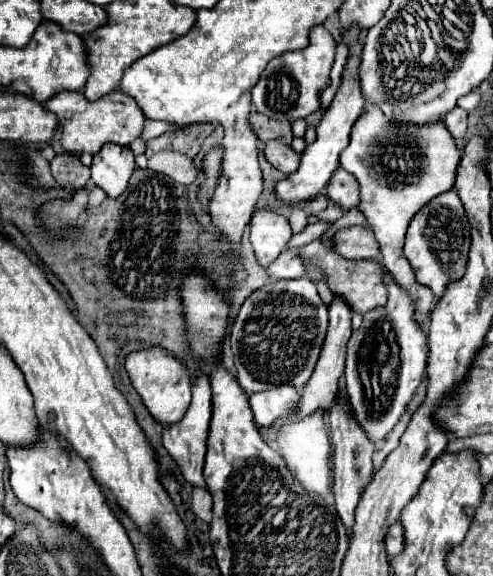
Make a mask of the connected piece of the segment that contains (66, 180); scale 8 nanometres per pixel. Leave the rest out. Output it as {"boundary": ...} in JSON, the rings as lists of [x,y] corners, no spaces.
{"boundary":[[[57,155],[51,161],[51,175],[61,187],[81,189],[89,179],[89,167],[85,167],[77,155]]]}

